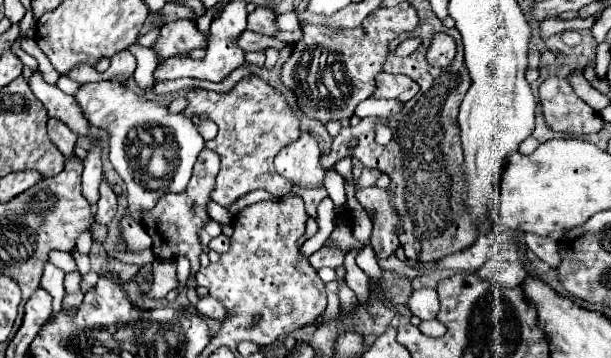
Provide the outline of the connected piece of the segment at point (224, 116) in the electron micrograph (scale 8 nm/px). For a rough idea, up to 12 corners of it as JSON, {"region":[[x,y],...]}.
{"region":[[259,76],[191,88],[185,116],[219,126],[211,200],[231,206],[291,182],[273,158],[299,138],[285,96]]}

